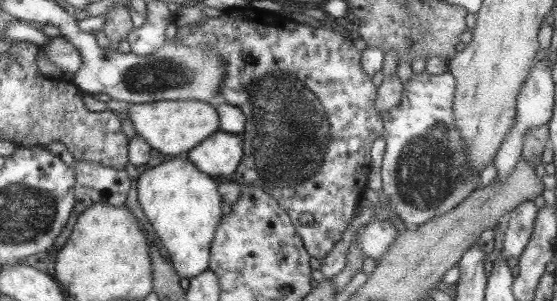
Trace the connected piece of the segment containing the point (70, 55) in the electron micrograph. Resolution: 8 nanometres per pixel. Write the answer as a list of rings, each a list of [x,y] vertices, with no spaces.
[[[61,36],[51,37],[47,43],[39,47],[39,53],[43,55],[43,59],[57,66],[63,74],[66,72],[74,74],[81,64],[77,49]]]

